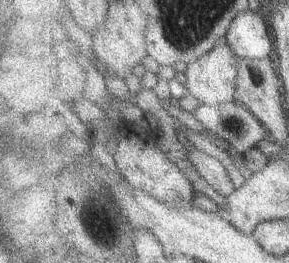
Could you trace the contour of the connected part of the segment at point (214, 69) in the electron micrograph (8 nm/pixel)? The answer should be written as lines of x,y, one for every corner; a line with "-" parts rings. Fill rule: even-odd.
223,38
211,52
187,66
184,84
187,94
203,105
235,100
240,59

